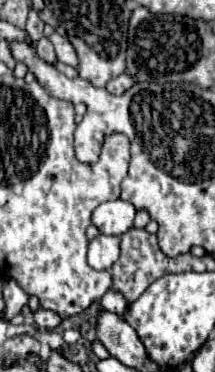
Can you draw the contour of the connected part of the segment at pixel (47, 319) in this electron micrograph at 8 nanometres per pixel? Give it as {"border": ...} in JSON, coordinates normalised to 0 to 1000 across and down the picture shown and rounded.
{"border":[[[186,828],[177,839],[158,839],[158,866],[167,866],[167,876],[195,882],[195,887],[251,887],[251,882],[279,876],[288,855],[279,855],[260,839],[242,839],[242,833]]]}

